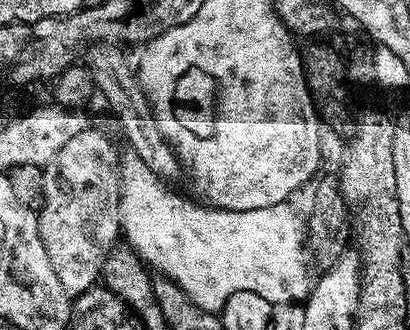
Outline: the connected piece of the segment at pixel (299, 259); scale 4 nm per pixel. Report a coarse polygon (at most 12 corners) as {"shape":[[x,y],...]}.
{"shape":[[123,154],[120,226],[153,270],[219,314],[314,286],[291,204],[195,205]]}

